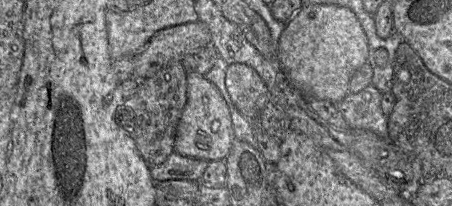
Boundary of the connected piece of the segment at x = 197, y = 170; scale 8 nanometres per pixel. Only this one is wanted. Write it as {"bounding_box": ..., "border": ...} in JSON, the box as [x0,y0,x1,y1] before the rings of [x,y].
{"bounding_box":[151,151,209,182],"border":[[[173,151],[166,161],[151,168],[151,177],[156,182],[167,180],[190,180],[201,182],[209,161],[182,156]]]}

